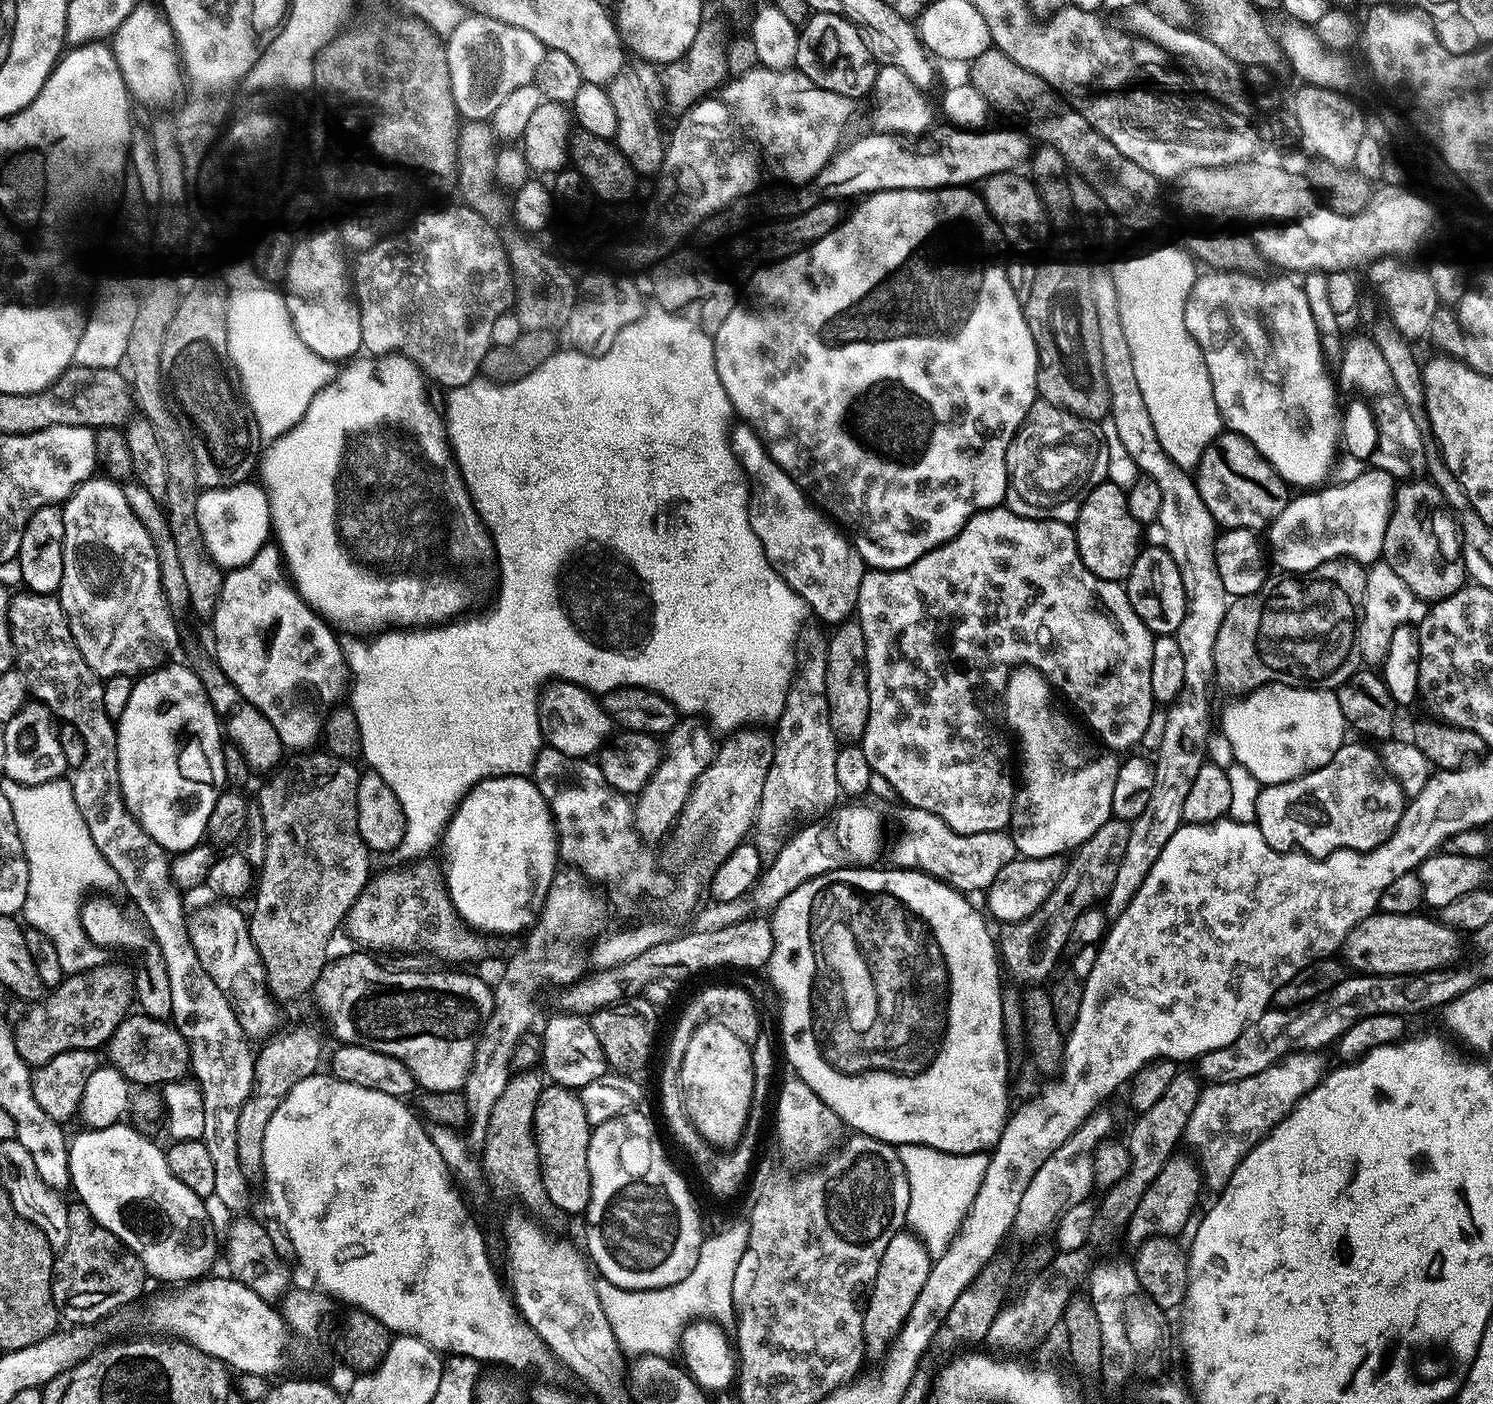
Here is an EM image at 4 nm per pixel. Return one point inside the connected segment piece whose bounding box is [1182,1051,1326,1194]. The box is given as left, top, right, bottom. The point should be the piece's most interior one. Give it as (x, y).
(1228, 1120)

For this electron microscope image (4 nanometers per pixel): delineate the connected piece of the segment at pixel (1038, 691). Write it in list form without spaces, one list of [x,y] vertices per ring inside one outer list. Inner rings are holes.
[[[1016,666],[1009,672],[1012,673],[1004,684],[1004,716],[1008,719],[1009,730],[1020,743],[1020,760],[1024,763],[1020,768],[1020,776],[1024,779],[1020,784],[1020,804],[1024,809],[1011,813],[1010,824],[1020,831],[1014,836],[1019,855],[1043,859],[1059,853],[1059,848],[1075,849],[1112,816],[1112,783],[1116,777],[1117,765],[1103,764],[1100,760],[1088,764],[1086,757],[1076,753],[1076,743],[1080,736],[1071,722],[1058,709],[1052,708],[1053,689],[1039,670]]]

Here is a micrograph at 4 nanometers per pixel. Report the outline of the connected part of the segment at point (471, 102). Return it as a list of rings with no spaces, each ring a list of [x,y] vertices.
[[[465,15],[447,33],[442,48],[448,92],[457,113],[463,119],[465,116],[468,122],[484,122],[493,117],[498,104],[512,90],[529,83],[541,55],[542,45],[534,38],[534,34],[489,16]]]

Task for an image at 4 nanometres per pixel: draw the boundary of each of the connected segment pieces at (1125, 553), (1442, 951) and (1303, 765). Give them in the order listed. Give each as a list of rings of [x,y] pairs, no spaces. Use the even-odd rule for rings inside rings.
[[[1107,482],[1097,484],[1081,503],[1074,531],[1078,554],[1090,571],[1103,580],[1127,581],[1142,547],[1142,526],[1130,514],[1125,489]]]
[[[1380,912],[1368,916],[1359,924],[1354,926],[1354,930],[1345,938],[1342,945],[1343,959],[1349,965],[1353,964],[1353,969],[1359,970],[1364,974],[1374,976],[1406,976],[1415,972],[1432,972],[1435,968],[1451,968],[1457,963],[1460,956],[1461,933],[1457,929],[1451,928],[1439,918],[1424,916],[1425,914],[1413,914],[1403,916],[1402,914],[1390,914]]]
[[[1280,683],[1264,684],[1261,688],[1247,693],[1243,698],[1233,699],[1236,701],[1224,708],[1222,731],[1226,738],[1230,738],[1235,763],[1246,766],[1246,770],[1254,774],[1254,778],[1261,786],[1281,784],[1287,780],[1293,780],[1295,776],[1302,776],[1314,768],[1328,764],[1330,758],[1334,758],[1336,751],[1346,743],[1343,732],[1346,721],[1339,708],[1339,698],[1335,691],[1297,686],[1295,683],[1292,683],[1293,685]]]

